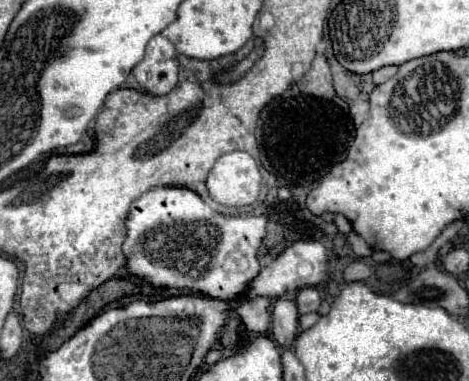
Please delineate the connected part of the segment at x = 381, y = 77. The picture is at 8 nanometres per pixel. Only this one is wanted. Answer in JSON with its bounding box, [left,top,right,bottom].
[373,66,399,84]

